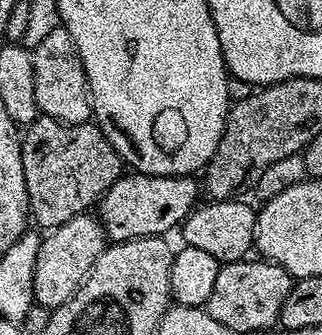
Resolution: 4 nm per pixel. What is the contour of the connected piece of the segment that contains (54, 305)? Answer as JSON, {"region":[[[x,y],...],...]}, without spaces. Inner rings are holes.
{"region":[[[77,214],[57,223],[47,237],[41,239],[38,258],[34,266],[32,294],[39,307],[49,310],[59,309],[69,300],[84,282],[84,277],[92,269],[100,253],[106,247],[106,231],[95,215]]]}

